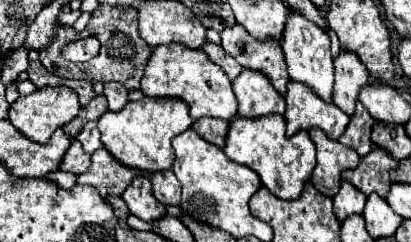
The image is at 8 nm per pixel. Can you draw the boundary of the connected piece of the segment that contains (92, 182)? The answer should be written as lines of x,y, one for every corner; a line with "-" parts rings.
100,148
100,150
96,150
92,154
90,170
76,176
76,184
80,184
80,186
86,184
86,186
96,188
102,198
106,198
106,196
122,196
126,186
138,174
142,174
142,172
120,166
120,162
116,162
110,156
108,150

